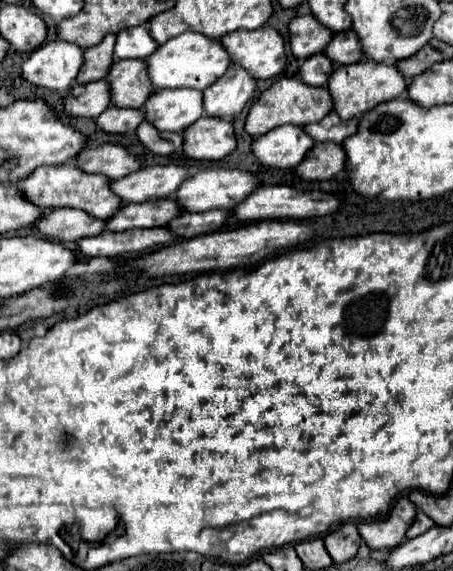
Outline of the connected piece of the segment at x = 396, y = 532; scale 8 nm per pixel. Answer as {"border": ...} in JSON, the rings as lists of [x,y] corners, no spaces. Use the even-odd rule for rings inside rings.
{"border":[[[401,496],[387,520],[359,522],[357,528],[369,548],[373,548],[373,550],[395,548],[405,540],[405,532],[413,524],[415,516],[417,516],[415,504],[407,496]]]}

